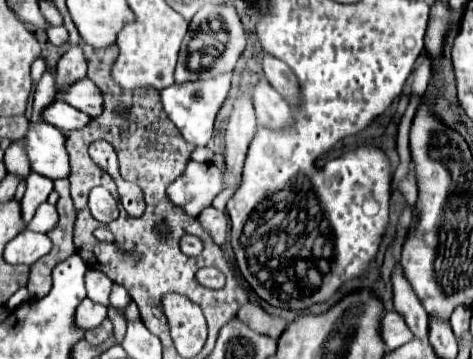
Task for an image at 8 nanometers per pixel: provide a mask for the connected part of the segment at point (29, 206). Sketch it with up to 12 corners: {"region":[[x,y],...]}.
{"region":[[31,172],[21,200],[25,226],[53,190],[53,182]]}

